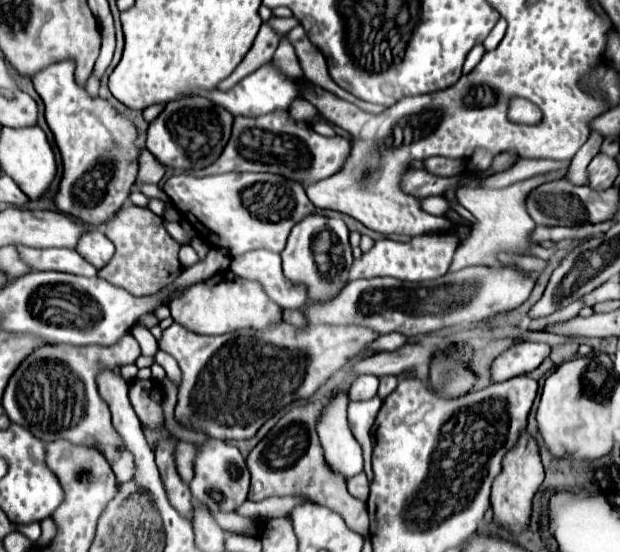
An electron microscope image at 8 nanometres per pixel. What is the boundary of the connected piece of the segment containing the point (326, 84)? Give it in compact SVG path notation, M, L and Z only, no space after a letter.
M301 26L293 28L293 30L287 32L285 36L287 36L287 40L293 44L295 54L297 54L297 58L299 58L299 64L301 64L301 68L303 68L303 74L305 74L305 78L307 78L309 82L321 86L323 90L333 90L333 94L337 94L339 98L343 98L343 100L347 100L347 102L353 102L355 106L359 106L359 108L365 110L365 112L379 114L379 112L385 110L383 106L371 104L371 102L363 102L363 100L355 98L353 94L349 94L347 90L343 90L341 86L337 86L337 84L331 80L329 72L327 72L325 56L323 56L317 48L313 48L313 44L309 44L309 38L305 38L305 30L303 30Z

